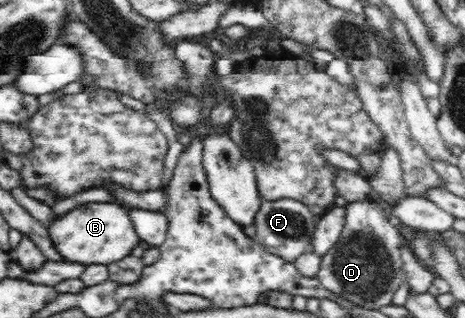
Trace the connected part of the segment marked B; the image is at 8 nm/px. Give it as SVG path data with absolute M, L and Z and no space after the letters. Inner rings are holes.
M107 202L81 203L72 211L59 216L46 225L49 241L61 259L85 265L118 262L131 254L140 237L129 218L127 207Z

